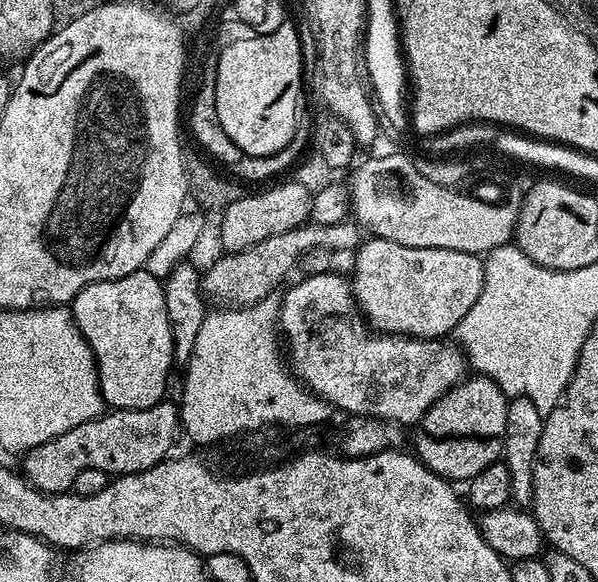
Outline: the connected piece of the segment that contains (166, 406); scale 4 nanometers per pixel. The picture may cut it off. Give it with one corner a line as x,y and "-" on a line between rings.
163,399
147,409
110,409
88,423
80,423
80,427
72,427
72,431
64,431
64,435
56,439
48,439
48,443
40,443
40,447
29,449
21,458
20,472
41,493
69,493
76,483
76,475
88,471
88,467
96,467
111,475
148,471
167,460
177,437
180,437
180,409
170,399

